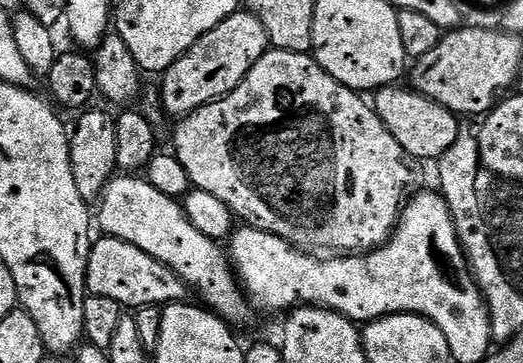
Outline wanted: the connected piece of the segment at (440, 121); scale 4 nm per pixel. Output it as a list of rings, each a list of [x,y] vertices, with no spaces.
[[[402,85],[384,86],[381,90],[374,91],[373,105],[377,116],[385,124],[385,128],[389,128],[389,132],[393,136],[393,140],[397,140],[397,144],[401,144],[401,148],[412,159],[432,158],[438,160],[442,155],[453,147],[453,142],[457,140],[460,119],[451,110],[446,110],[441,104],[437,104],[432,98],[425,97],[424,94],[418,94],[415,90],[404,88]]]

